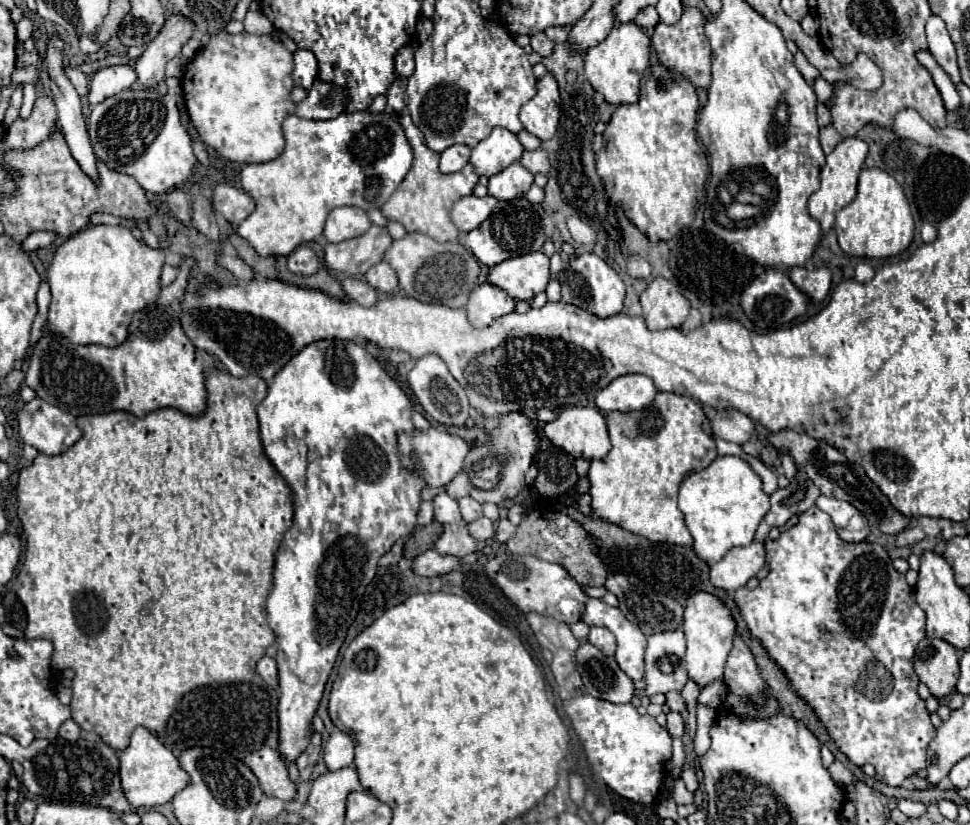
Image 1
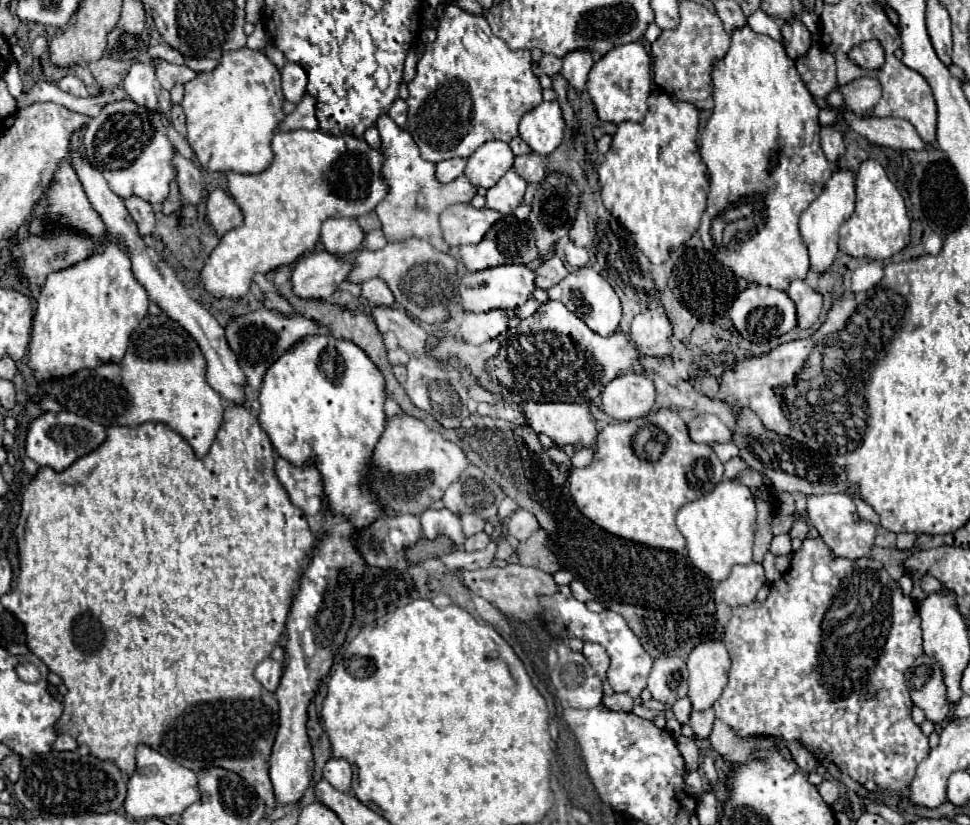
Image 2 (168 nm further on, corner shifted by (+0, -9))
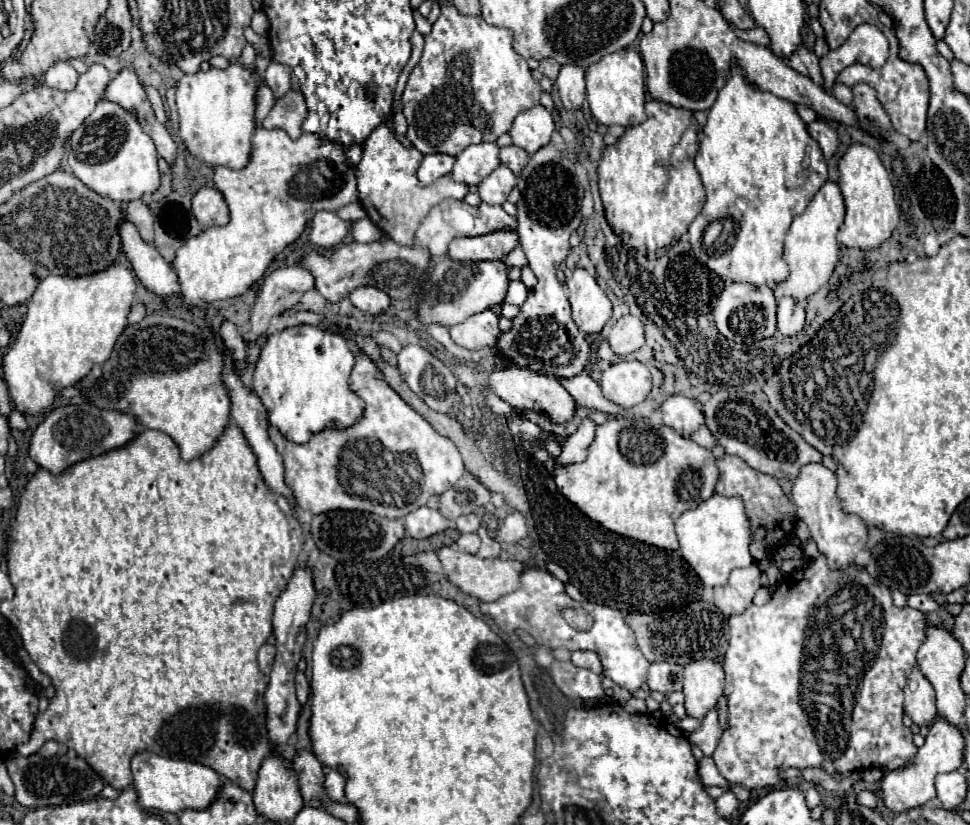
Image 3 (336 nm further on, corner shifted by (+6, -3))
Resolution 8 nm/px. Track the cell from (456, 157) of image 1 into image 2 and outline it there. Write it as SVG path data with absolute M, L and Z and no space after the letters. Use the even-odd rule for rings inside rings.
M450 158L444 162L436 164L436 178L440 182L452 182L456 180L466 168L466 160L464 158Z

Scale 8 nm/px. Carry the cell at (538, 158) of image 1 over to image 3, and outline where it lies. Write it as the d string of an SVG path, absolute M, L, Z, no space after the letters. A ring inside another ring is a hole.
M506 146L500 150L500 162L506 164L516 176L522 172L522 168L528 164L528 160L530 160L530 156L518 146Z

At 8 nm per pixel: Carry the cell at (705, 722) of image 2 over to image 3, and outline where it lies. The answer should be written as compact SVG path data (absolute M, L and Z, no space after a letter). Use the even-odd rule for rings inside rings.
M710 710L708 716L702 720L702 728L696 730L696 732L692 732L688 736L688 740L692 744L698 744L702 748L704 756L712 756L712 752L714 752L720 736L722 736L722 728L718 724L718 710Z

